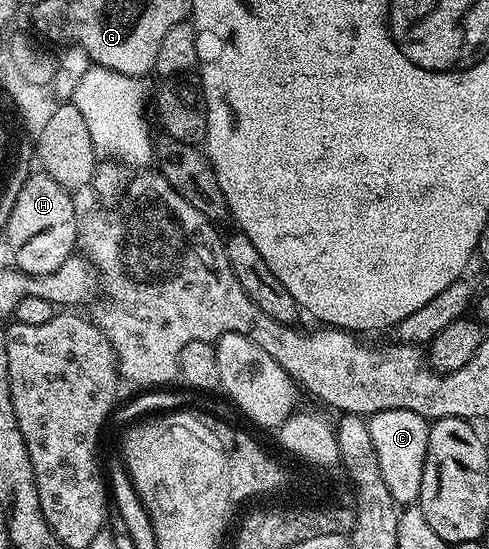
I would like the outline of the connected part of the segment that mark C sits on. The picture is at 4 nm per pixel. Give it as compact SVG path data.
M381 410L378 414L369 415L372 445L376 448L376 460L380 460L380 476L392 492L392 500L399 507L405 508L417 503L420 496L420 476L424 476L424 456L428 452L428 432L430 422L411 410Z

